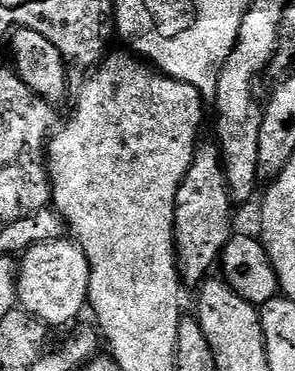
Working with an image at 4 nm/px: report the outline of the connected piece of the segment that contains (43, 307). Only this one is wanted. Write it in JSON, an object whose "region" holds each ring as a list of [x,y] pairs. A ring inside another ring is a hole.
{"region":[[[71,239],[38,243],[18,261],[16,296],[19,308],[35,315],[49,327],[68,325],[88,305],[90,263],[82,247]]]}

